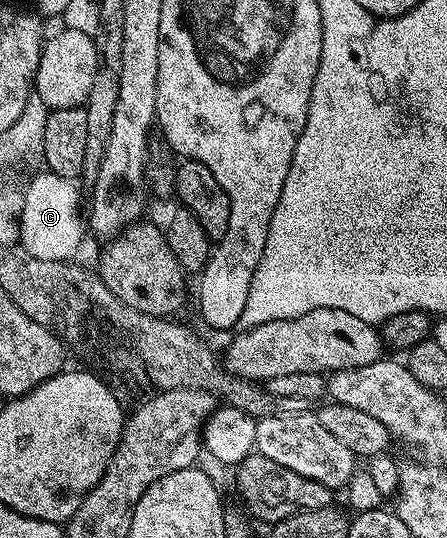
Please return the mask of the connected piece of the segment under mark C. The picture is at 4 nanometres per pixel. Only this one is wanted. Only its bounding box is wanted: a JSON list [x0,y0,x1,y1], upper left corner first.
[19,170,86,261]

